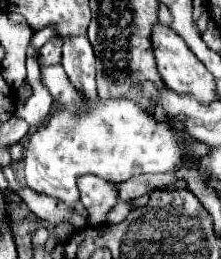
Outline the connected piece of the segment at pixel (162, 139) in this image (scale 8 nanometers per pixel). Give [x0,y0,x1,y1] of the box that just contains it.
[25,65,189,205]

